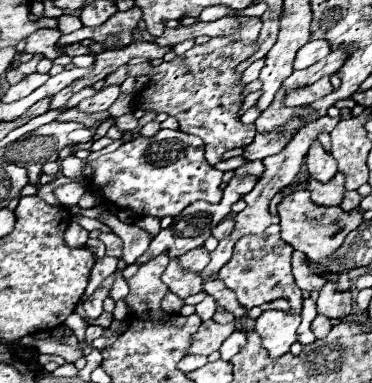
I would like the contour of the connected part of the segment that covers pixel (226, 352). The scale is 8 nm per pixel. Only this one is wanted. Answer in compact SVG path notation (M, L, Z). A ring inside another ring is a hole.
M234 331L234 333L224 341L224 345L220 347L222 359L224 359L224 361L230 361L230 359L232 359L244 345L246 345L246 333L242 333L242 331Z

